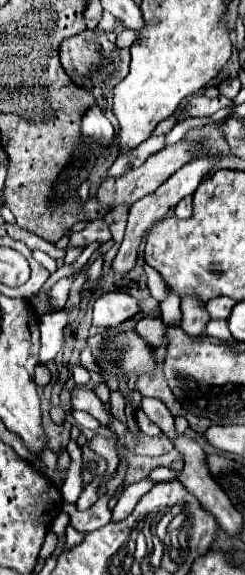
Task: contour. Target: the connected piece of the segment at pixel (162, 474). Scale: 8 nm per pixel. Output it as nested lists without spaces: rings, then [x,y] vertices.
[[[154,468],[154,470],[148,474],[148,478],[154,480],[154,482],[166,482],[166,480],[174,480],[176,474],[174,474],[172,470],[168,470],[168,468]]]

